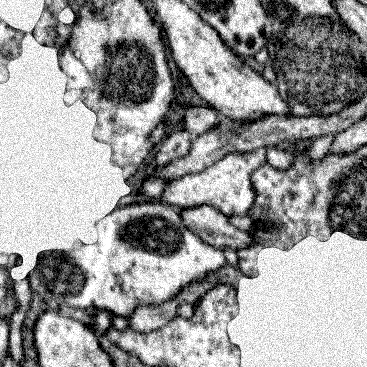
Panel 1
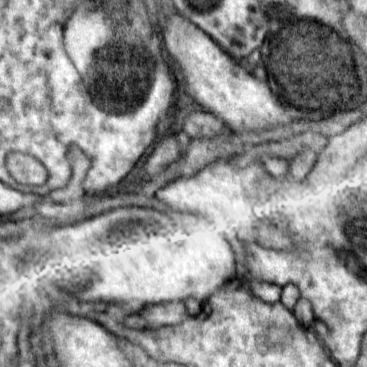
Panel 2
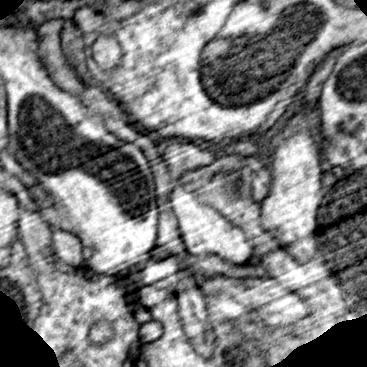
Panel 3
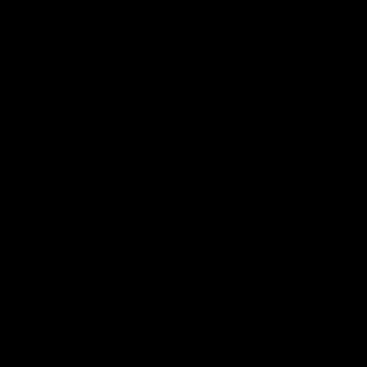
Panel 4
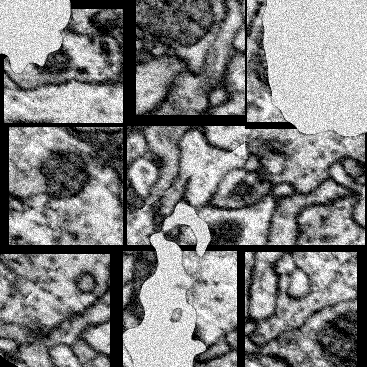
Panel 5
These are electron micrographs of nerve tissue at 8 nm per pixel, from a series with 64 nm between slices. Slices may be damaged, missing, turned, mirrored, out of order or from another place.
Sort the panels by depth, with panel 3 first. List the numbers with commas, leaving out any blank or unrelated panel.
3, 2, 1, 5

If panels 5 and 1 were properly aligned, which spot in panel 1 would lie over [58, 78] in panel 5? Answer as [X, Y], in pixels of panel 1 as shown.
[203, 14]

